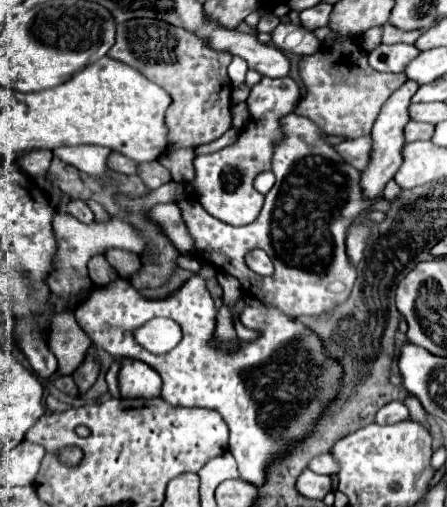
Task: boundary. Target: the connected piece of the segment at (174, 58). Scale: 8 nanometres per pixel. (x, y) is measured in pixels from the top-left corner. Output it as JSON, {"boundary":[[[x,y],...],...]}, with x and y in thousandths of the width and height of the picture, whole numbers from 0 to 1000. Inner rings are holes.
{"boundary":[[[304,36],[264,47],[260,87],[246,95],[242,110],[304,134],[380,185],[385,205],[371,217],[376,292],[434,292],[443,284],[465,284],[488,276],[515,252],[519,166],[506,134],[519,110],[510,103],[470,99],[461,83],[412,55],[362,39]]]}

